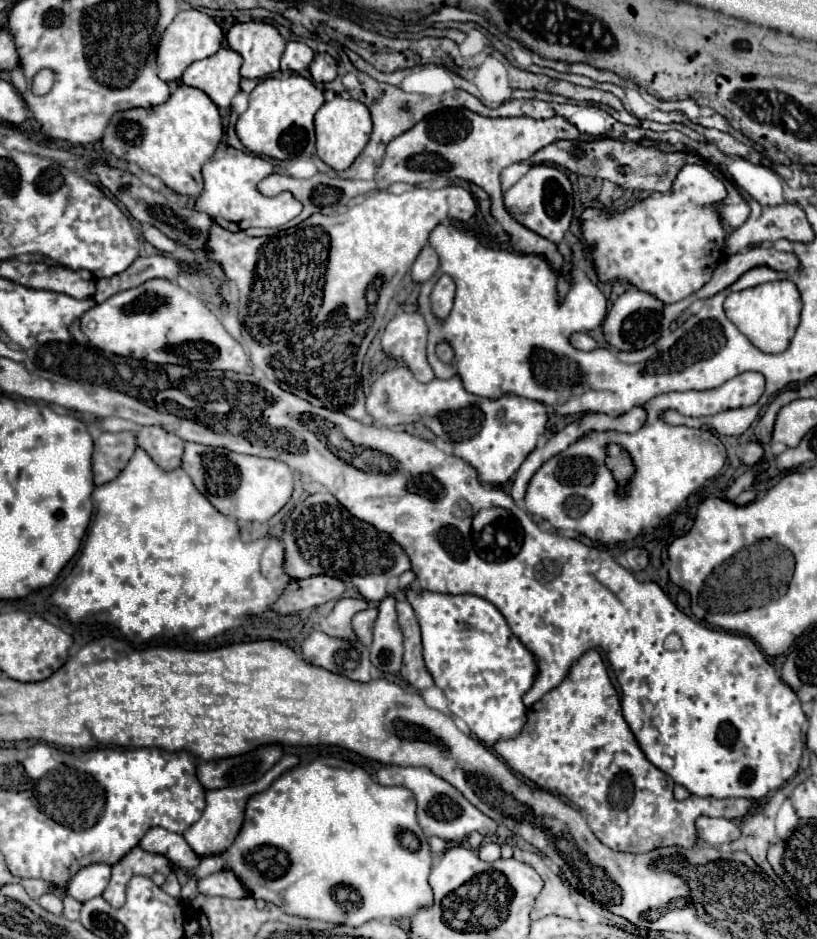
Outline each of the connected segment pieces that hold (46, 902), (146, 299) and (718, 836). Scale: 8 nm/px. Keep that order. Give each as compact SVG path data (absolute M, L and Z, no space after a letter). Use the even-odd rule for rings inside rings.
M44 895L44 897L40 897L40 905L46 909L46 911L50 911L50 913L56 913L56 915L60 915L62 913L62 899L58 897L58 895Z
M150 279L140 287L120 291L106 299L100 305L88 309L80 319L80 329L88 337L88 341L102 349L124 357L134 359L148 359L152 363L172 363L172 365L186 365L192 369L220 369L220 371L236 371L236 373L250 373L250 361L246 359L244 349L238 341L224 329L218 317L194 295L184 291L172 281L166 279Z
M698 817L696 819L698 837L702 837L710 845L730 843L740 837L740 827L730 819L714 819L714 817Z

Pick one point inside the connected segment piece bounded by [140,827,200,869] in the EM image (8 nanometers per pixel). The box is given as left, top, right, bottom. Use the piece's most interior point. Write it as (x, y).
(170, 845)

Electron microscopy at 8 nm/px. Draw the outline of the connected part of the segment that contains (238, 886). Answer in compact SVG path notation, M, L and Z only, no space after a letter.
M216 871L198 881L198 889L204 895L222 895L230 899L246 899L250 897L242 881L232 871Z

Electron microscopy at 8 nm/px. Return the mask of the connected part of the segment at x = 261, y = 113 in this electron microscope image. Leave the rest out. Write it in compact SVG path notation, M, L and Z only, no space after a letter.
M290 75L286 79L262 79L250 93L250 107L238 117L236 135L242 145L256 155L268 155L272 159L294 159L300 155L310 157L316 153L314 113L322 103L322 91L300 75Z

